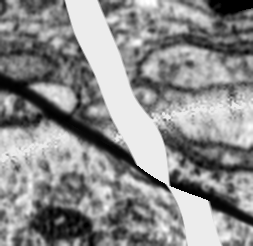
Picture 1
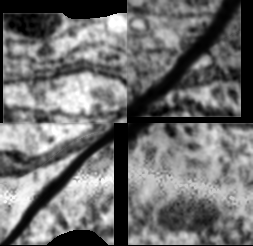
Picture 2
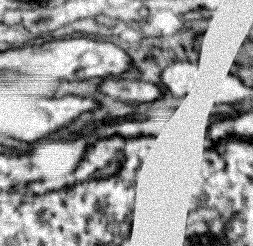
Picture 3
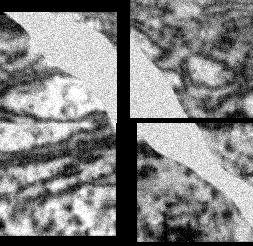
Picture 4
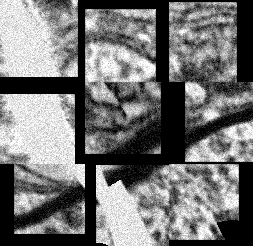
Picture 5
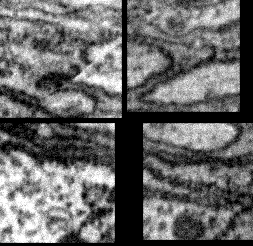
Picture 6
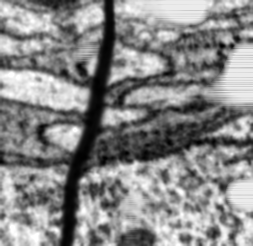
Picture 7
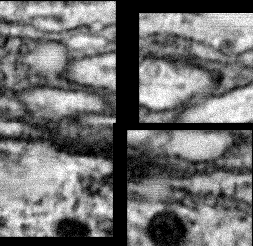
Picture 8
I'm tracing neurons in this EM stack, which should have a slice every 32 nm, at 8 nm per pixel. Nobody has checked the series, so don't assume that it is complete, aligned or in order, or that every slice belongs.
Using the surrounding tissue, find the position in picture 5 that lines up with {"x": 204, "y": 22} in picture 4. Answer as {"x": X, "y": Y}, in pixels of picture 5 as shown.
{"x": 186, "y": 28}

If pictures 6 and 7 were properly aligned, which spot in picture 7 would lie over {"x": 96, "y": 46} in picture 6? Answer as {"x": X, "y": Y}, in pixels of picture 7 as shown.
{"x": 149, "y": 57}

